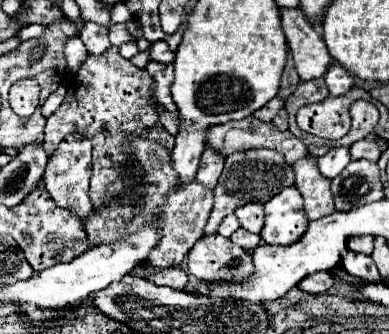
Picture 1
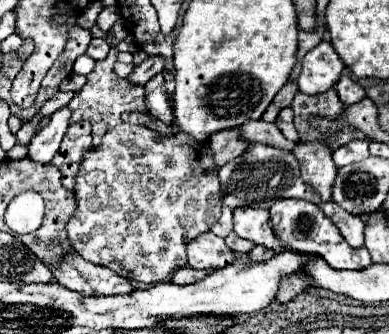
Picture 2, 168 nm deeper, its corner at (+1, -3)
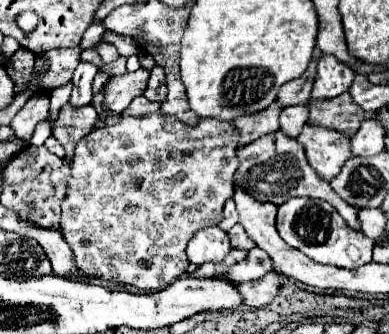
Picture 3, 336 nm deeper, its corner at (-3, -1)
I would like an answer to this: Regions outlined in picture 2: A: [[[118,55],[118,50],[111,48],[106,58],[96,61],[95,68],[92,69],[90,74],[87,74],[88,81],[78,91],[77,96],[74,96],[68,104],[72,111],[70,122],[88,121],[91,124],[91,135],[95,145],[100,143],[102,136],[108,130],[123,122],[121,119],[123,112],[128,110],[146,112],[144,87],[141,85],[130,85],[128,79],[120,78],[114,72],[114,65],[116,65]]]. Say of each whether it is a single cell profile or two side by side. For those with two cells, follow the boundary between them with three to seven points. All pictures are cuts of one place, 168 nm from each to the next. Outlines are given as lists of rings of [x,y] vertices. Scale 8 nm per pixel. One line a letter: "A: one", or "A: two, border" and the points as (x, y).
A: one

